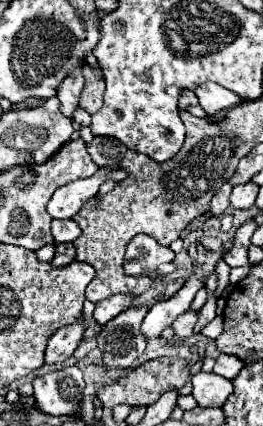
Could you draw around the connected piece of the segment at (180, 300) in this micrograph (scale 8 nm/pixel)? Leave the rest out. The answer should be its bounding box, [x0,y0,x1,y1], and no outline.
[141,275,203,341]

